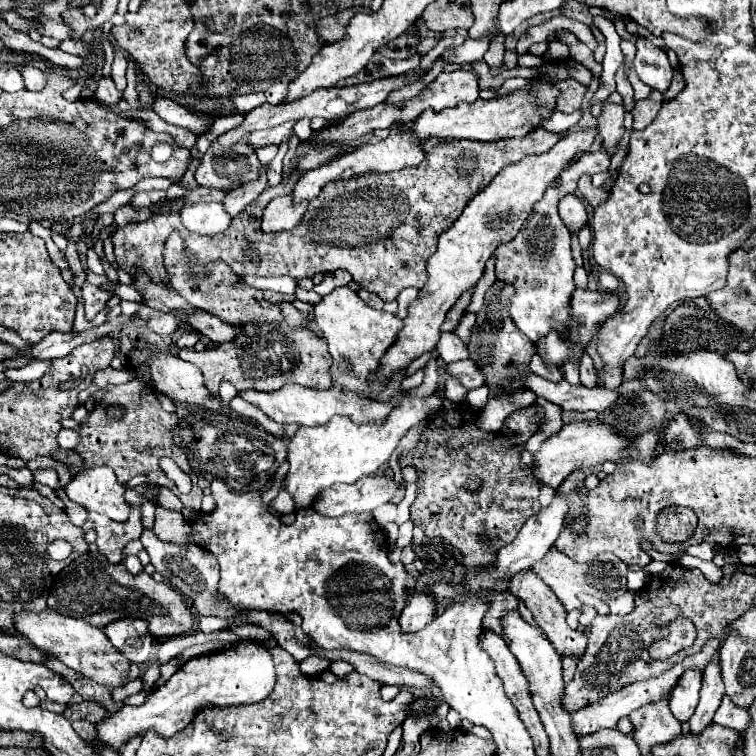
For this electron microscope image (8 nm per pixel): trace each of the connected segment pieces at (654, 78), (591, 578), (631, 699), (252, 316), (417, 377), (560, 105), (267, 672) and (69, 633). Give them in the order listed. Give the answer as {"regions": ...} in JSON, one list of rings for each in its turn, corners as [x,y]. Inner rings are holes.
{"regions":[[[[627,17],[627,33],[631,33],[633,37],[637,37],[637,55],[635,55],[635,71],[639,75],[639,79],[649,85],[651,89],[657,89],[661,93],[667,91],[671,77],[673,77],[673,67],[669,65],[667,53],[661,51],[659,47],[651,45],[643,35],[637,33],[637,23]]],[[[551,547],[551,551],[545,555],[545,559],[539,559],[529,567],[535,575],[539,575],[559,597],[565,607],[579,607],[579,593],[595,595],[597,599],[615,599],[627,591],[627,565],[619,561],[615,555],[599,555],[593,563],[575,563],[569,557],[565,557],[559,549]]],[[[715,639],[713,643],[707,643],[701,653],[695,653],[695,655],[683,659],[681,663],[677,663],[673,669],[665,671],[665,675],[655,677],[655,679],[647,679],[647,681],[631,683],[631,685],[627,685],[627,687],[623,687],[623,689],[619,689],[619,691],[615,691],[615,693],[611,693],[611,695],[599,699],[599,701],[595,701],[595,703],[589,705],[589,707],[585,707],[585,709],[581,709],[581,711],[575,711],[575,713],[573,713],[575,733],[577,733],[577,735],[585,735],[585,733],[593,733],[593,731],[599,731],[599,729],[605,729],[605,727],[615,727],[621,717],[627,717],[627,715],[629,715],[631,711],[635,711],[637,707],[641,707],[641,705],[645,705],[645,703],[651,703],[651,701],[657,701],[657,699],[663,699],[663,697],[675,687],[677,679],[679,679],[687,669],[697,667],[697,669],[703,671],[703,669],[705,669],[705,663],[709,661],[709,655],[719,653],[719,645],[721,645],[721,639]]],[[[171,235],[167,239],[165,245],[165,263],[169,265],[169,275],[171,275],[171,287],[177,289],[177,293],[181,293],[183,299],[187,299],[193,307],[207,311],[215,317],[219,317],[221,321],[233,325],[233,327],[243,327],[247,323],[269,323],[271,315],[281,315],[283,311],[279,309],[279,305],[267,303],[263,299],[263,293],[249,287],[245,281],[241,281],[239,275],[235,275],[233,271],[229,271],[229,267],[225,267],[225,263],[211,263],[209,265],[209,275],[205,279],[189,279],[189,275],[185,275],[185,255],[183,255],[183,243],[179,235]]],[[[424,368],[419,369],[415,374],[410,377],[405,377],[401,381],[401,389],[403,391],[409,391],[409,389],[417,388],[420,382],[423,382],[424,379]]],[[[557,81],[555,83],[559,87],[559,95],[555,99],[555,109],[561,111],[561,113],[573,113],[581,107],[581,101],[583,101],[583,95],[587,91],[585,85],[581,85],[579,81]]],[[[247,641],[247,643],[235,643],[225,651],[219,653],[211,653],[211,655],[199,655],[189,659],[179,671],[175,671],[163,685],[159,685],[151,695],[147,695],[143,705],[123,705],[119,711],[115,711],[113,715],[105,717],[101,723],[95,725],[97,731],[97,747],[99,743],[103,747],[109,747],[113,751],[121,751],[125,747],[125,743],[135,737],[135,735],[143,735],[149,729],[155,729],[163,739],[173,737],[177,731],[185,729],[203,707],[239,707],[239,705],[251,705],[251,703],[259,703],[265,697],[271,695],[275,685],[275,667],[273,667],[273,659],[269,649],[263,643],[255,643],[255,641]]],[[[45,609],[41,613],[21,611],[21,613],[13,613],[13,629],[17,635],[31,641],[43,653],[57,657],[61,663],[65,663],[67,667],[75,669],[77,673],[89,677],[99,685],[121,687],[127,683],[129,661],[111,645],[111,641],[103,635],[99,627],[85,623],[83,619],[73,619],[51,609]]]]}

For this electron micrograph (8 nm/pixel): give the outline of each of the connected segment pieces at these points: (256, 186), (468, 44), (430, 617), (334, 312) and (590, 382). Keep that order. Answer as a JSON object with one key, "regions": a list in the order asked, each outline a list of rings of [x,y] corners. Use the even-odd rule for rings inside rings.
{"regions":[[[[261,165],[261,171],[259,171],[259,177],[255,181],[249,181],[237,189],[233,189],[225,199],[223,199],[223,205],[225,209],[229,211],[231,217],[239,215],[251,201],[255,201],[263,189],[267,187],[267,165]]],[[[483,37],[483,39],[465,39],[465,43],[463,43],[461,47],[457,47],[455,51],[447,49],[441,57],[443,57],[447,63],[471,65],[471,63],[483,59],[487,47],[489,47],[489,37]]],[[[415,593],[405,605],[405,611],[399,617],[399,625],[403,631],[419,631],[429,623],[433,623],[435,617],[437,617],[437,599],[433,595]]],[[[337,287],[329,295],[321,297],[319,303],[313,305],[313,315],[321,335],[329,343],[329,353],[333,357],[331,375],[333,383],[343,389],[369,393],[367,375],[377,369],[381,355],[389,349],[397,331],[401,329],[401,319],[397,315],[371,309],[355,291],[349,287]]],[[[585,355],[581,359],[579,369],[581,369],[581,385],[585,385],[585,387],[597,385],[597,373],[595,373],[595,367],[593,367],[593,361],[589,355]]]]}

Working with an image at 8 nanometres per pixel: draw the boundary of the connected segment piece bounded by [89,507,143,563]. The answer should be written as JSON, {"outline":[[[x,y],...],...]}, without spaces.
{"outline":[[[131,507],[127,523],[115,523],[105,515],[89,513],[89,519],[95,523],[97,533],[97,547],[99,551],[109,559],[109,563],[121,563],[123,549],[129,541],[135,541],[141,537],[141,509]]]}

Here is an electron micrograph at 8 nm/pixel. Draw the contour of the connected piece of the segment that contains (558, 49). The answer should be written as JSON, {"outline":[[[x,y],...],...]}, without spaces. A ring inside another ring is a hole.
{"outline":[[[552,41],[549,44],[548,51],[543,55],[544,58],[564,59],[569,56],[568,46],[560,41]]]}

